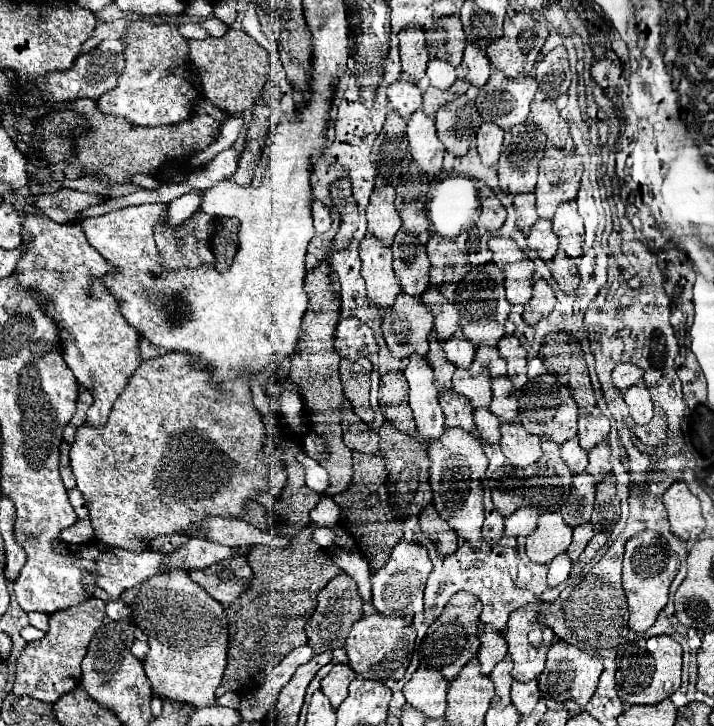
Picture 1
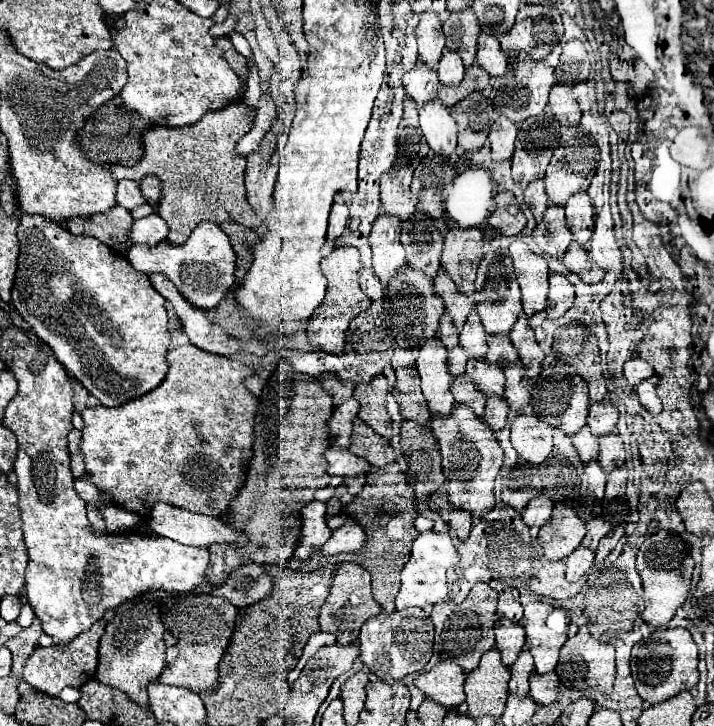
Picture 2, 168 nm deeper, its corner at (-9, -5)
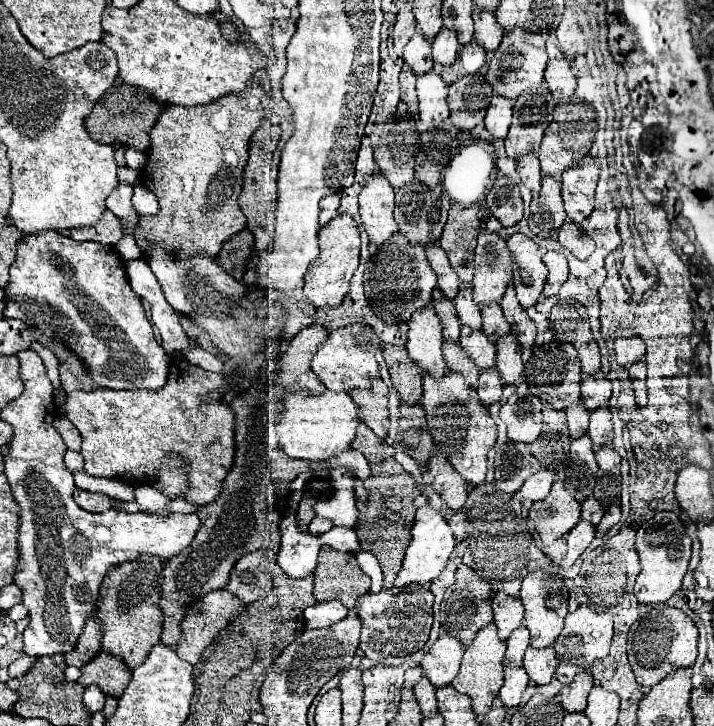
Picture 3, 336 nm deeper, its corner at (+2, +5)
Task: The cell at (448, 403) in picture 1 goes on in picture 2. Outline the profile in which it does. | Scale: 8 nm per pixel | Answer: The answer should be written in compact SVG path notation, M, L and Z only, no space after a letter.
M467 376L453 378L451 392L453 392L457 404L467 404L467 406L471 406L477 414L483 416L485 400L487 400L487 398L485 398L485 394L481 394L481 392L477 390L477 386L475 386Z

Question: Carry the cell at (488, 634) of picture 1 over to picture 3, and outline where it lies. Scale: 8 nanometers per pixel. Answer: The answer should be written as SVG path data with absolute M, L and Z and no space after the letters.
M498 592L492 596L492 610L494 610L494 624L498 628L498 636L506 640L522 624L524 618L522 602L514 596Z

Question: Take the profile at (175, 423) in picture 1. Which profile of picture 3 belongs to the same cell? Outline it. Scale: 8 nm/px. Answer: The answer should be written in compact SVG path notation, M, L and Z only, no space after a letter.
M180 356L172 358L170 376L160 390L76 390L66 396L64 408L59 408L60 414L65 415L82 434L82 456L84 456L84 470L90 476L104 476L126 480L130 486L152 486L164 466L166 458L180 458L186 462L186 478L188 490L184 492L184 500L204 506L210 504L220 486L232 468L234 462L234 414L232 408L224 400L202 402L200 398L226 388L226 376L208 372L200 366L194 366Z

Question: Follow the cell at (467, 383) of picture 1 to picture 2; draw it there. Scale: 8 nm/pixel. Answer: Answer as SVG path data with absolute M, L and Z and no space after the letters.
M471 358L467 362L467 378L471 378L473 382L477 382L479 390L487 396L495 394L495 396L503 396L505 390L505 376L503 376L503 368L485 362L485 358Z

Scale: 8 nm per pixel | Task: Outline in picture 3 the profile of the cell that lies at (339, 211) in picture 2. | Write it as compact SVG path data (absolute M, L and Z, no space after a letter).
M336 194L332 196L326 196L320 200L320 224L328 224L332 218L338 216L338 206L340 206L340 198Z

